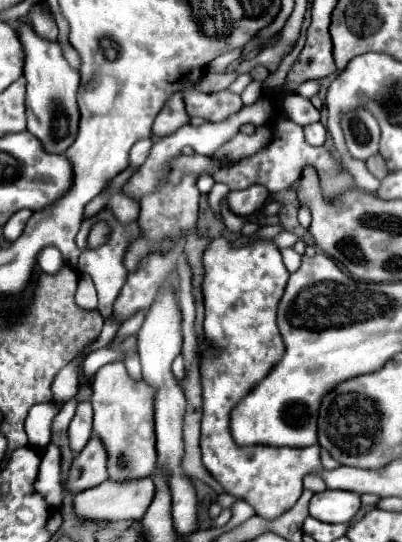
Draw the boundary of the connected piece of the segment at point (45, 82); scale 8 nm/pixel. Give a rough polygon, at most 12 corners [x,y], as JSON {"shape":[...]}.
{"shape":[[24,22],[28,132],[64,154],[78,132],[78,70]]}

